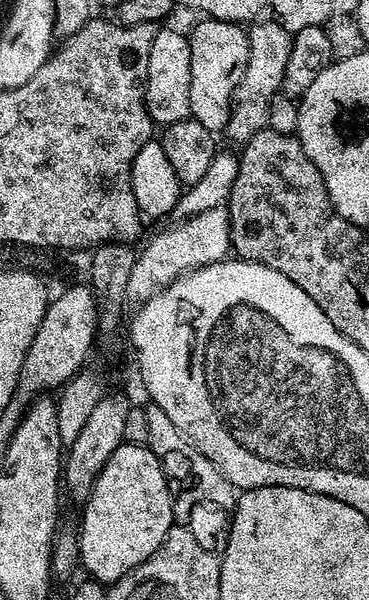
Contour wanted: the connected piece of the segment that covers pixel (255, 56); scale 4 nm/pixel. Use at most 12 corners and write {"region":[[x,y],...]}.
{"region":[[251,23],[248,66],[224,129],[239,142],[267,127],[282,92],[292,33]]}

